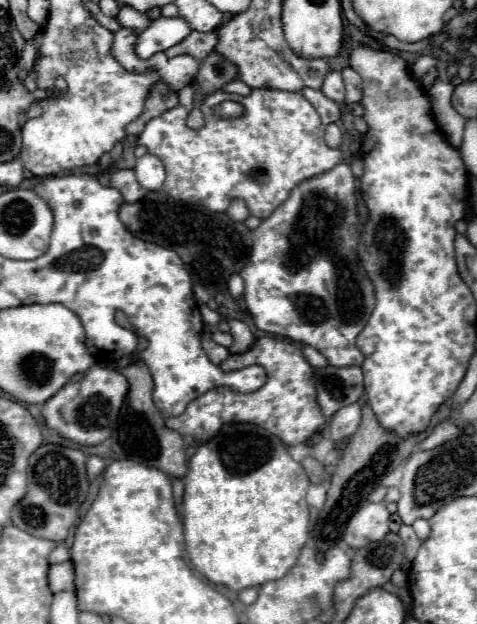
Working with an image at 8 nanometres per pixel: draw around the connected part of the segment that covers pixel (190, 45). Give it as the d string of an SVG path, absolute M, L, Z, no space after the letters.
M192 32L192 36L188 36L188 40L182 40L180 44L168 48L168 56L180 56L180 54L190 54L198 60L204 60L216 46L216 32Z

